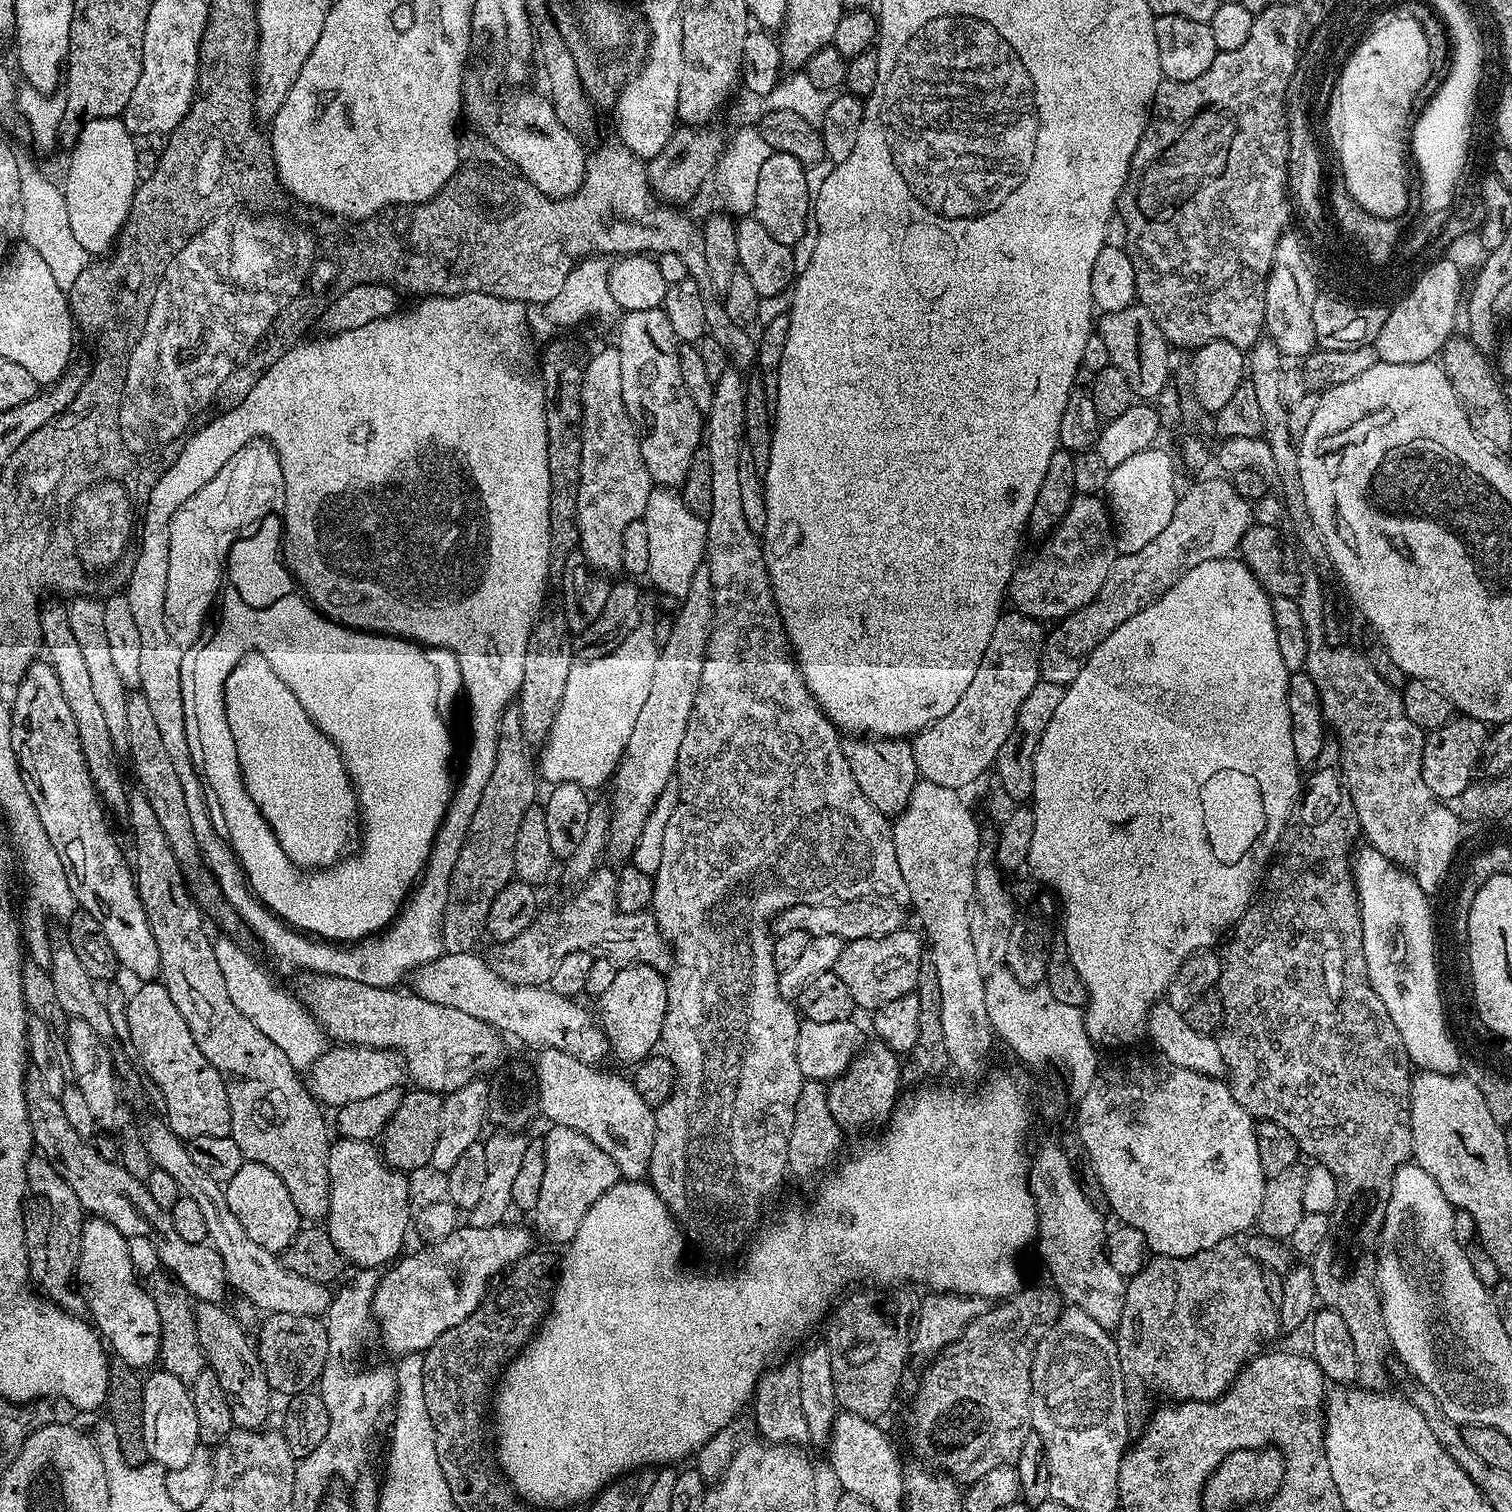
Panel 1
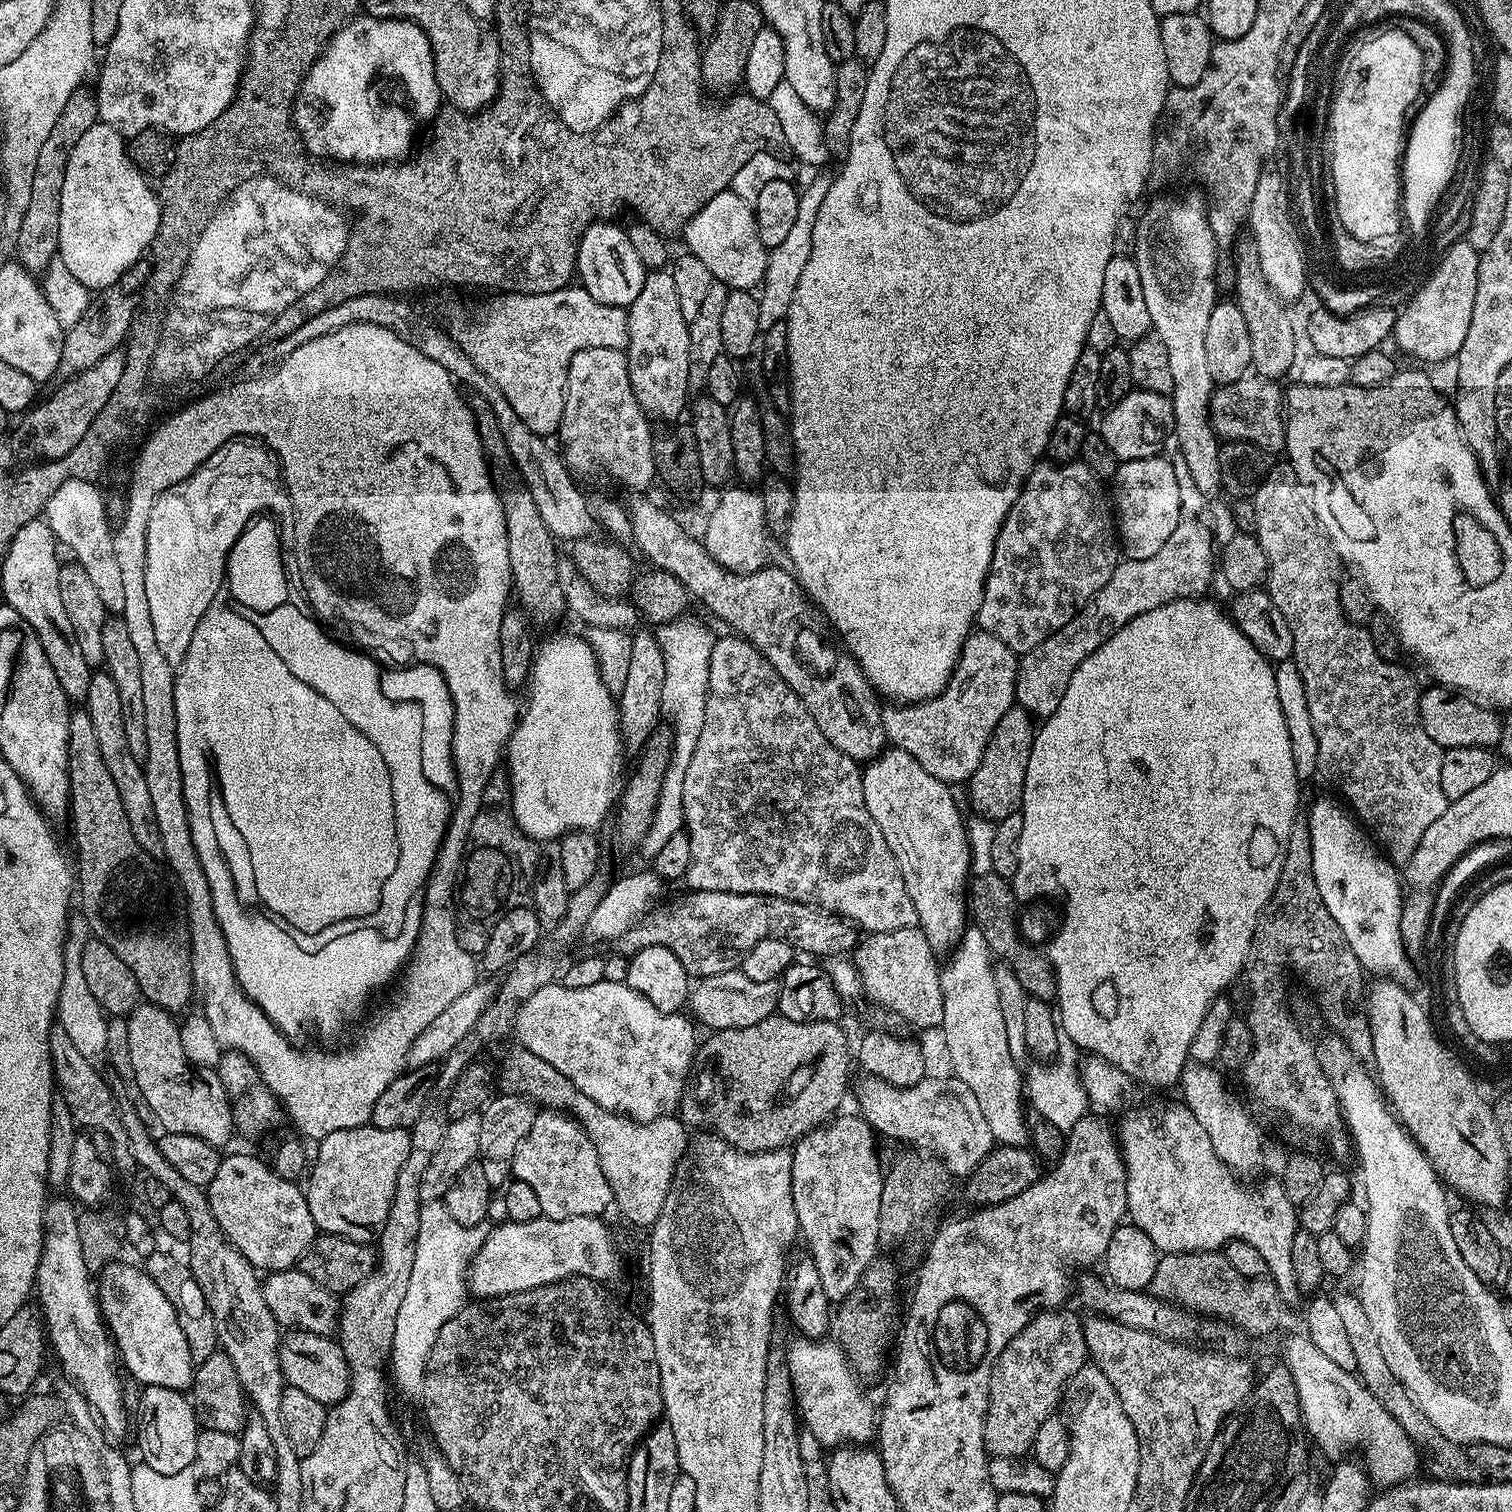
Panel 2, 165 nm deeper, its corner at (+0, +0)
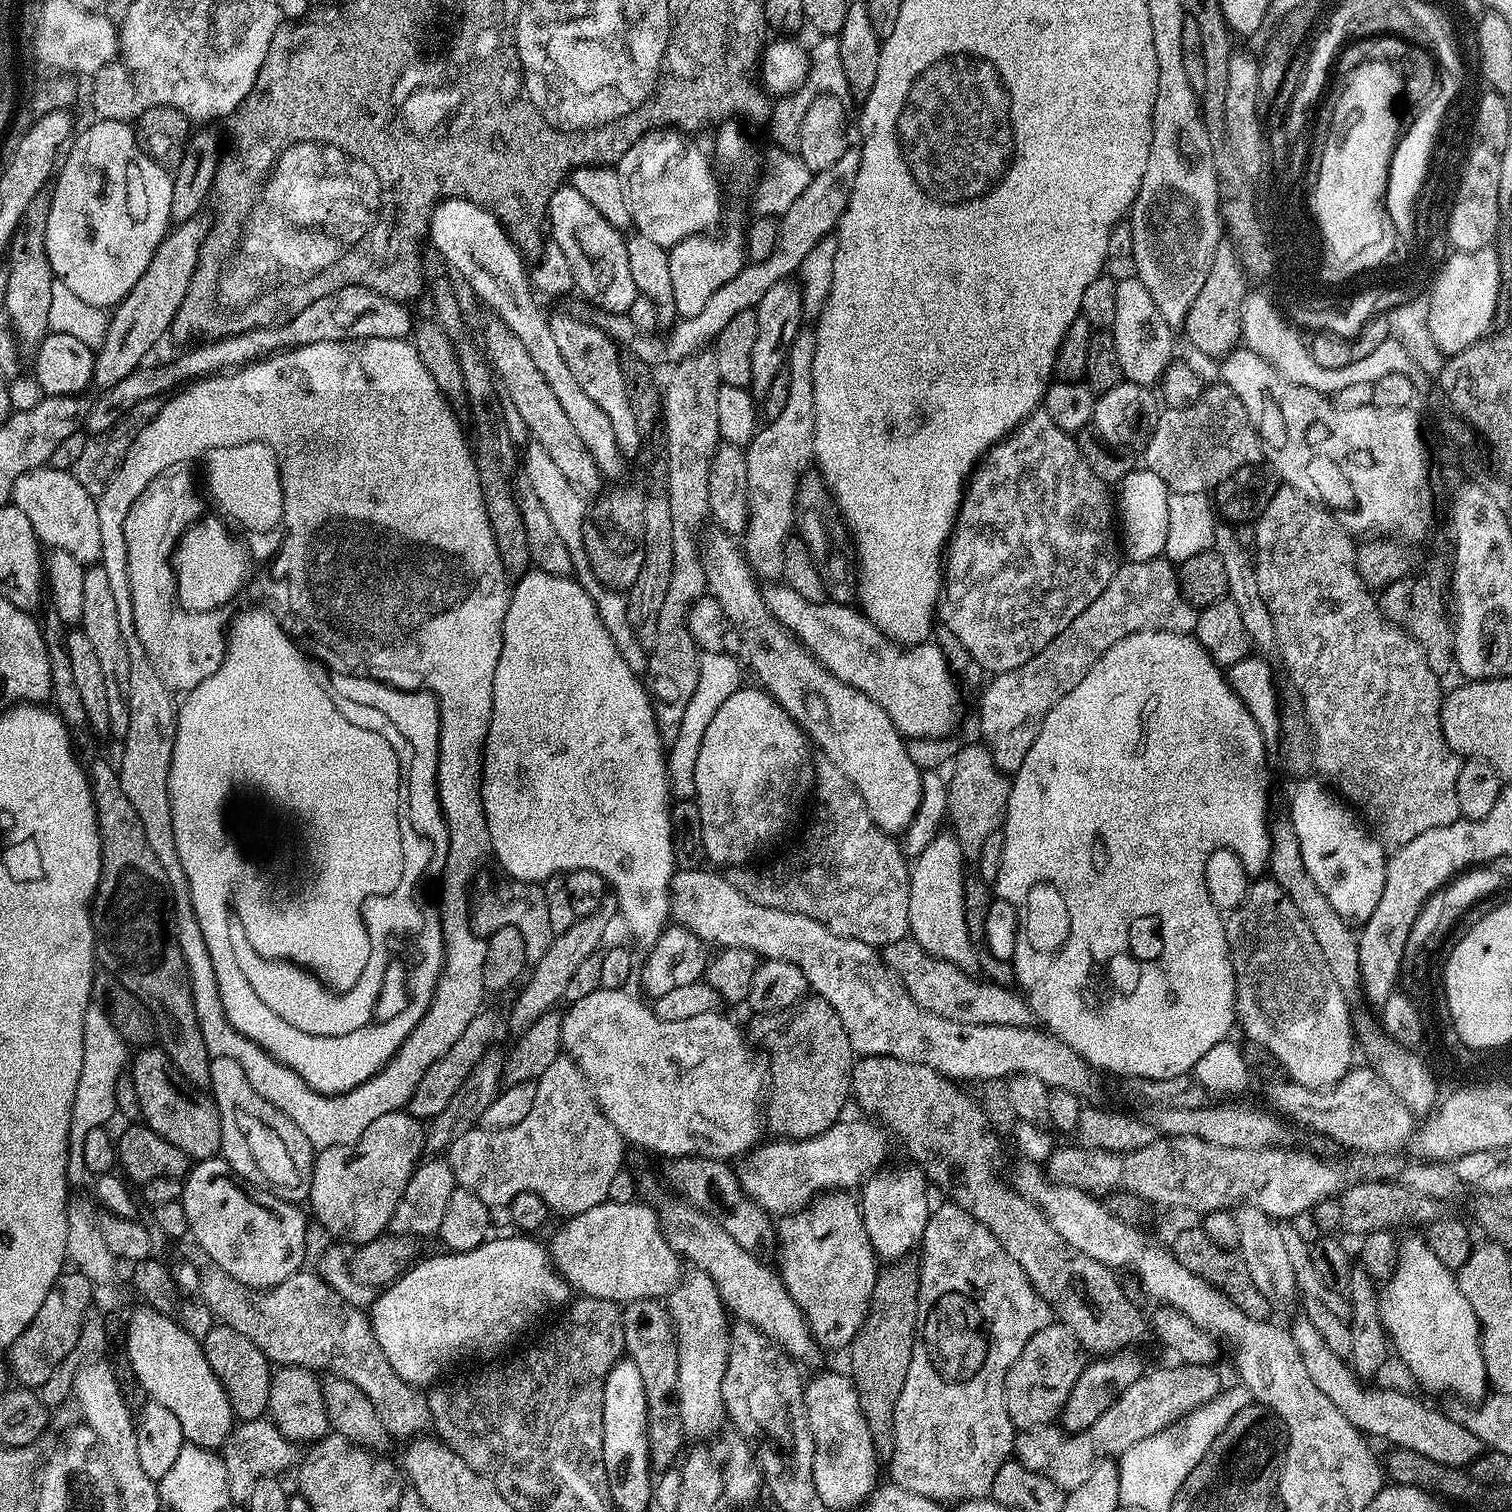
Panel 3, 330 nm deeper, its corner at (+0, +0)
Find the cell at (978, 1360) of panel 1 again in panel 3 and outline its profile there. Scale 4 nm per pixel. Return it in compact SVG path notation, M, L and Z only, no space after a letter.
M1053 1322L1038 1330L1038 1334L1026 1342L1004 1379L1006 1410L1015 1428L1023 1430L1053 1423L1064 1408L1066 1398L1070 1398L1070 1390L1074 1390L1074 1382L1078 1382L1085 1363L1084 1347L1067 1324Z

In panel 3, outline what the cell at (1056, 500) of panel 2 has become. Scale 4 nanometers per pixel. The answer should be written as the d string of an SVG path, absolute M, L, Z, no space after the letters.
M1043 410L1027 416L976 465L968 478L964 497L960 499L960 513L956 516L956 525L948 537L946 555L942 560L942 595L938 605L939 623L948 628L950 634L958 638L958 642L962 642L973 665L976 663L978 667L985 668L988 674L995 674L1009 672L1030 662L1030 658L1034 658L1038 650L1042 650L1055 636L1062 634L1062 630L1066 630L1066 626L1070 626L1070 622L1074 622L1074 618L1078 618L1078 614L1082 614L1082 610L1086 610L1086 606L1090 606L1090 602L1094 602L1094 598L1098 598L1098 594L1106 590L1122 560L1118 551L1118 532L1114 527L1114 496L1108 492L1111 492L1109 485L1102 478L1098 478L1098 474L1094 474L1094 470L1090 470L1090 466L1086 466L1086 462L1080 457L1073 433L1063 432L1061 428L1054 426L1050 414Z

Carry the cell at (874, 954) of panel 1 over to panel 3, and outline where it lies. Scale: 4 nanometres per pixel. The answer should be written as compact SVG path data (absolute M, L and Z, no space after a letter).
M905 938L883 945L882 955L884 963L902 982L917 1006L930 1014L938 1014L938 1018L950 1018L963 1024L997 1024L1019 1028L1029 1027L1033 1023L1033 1010L1019 991L989 983L984 978L975 980L971 971L930 955L922 950L922 946L918 946L916 940Z

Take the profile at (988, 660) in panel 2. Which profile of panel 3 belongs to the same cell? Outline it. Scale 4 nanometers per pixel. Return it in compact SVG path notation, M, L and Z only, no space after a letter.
M772 582L767 587L763 589L764 601L772 617L788 629L824 667L832 671L833 676L862 690L862 694L878 702L878 706L890 714L890 722L894 722L901 736L908 740L942 740L955 733L952 731L960 720L960 688L952 677L953 669L939 643L925 642L915 646L897 644L855 607L835 602L806 602L802 594L794 594L794 590L790 590L783 582Z

